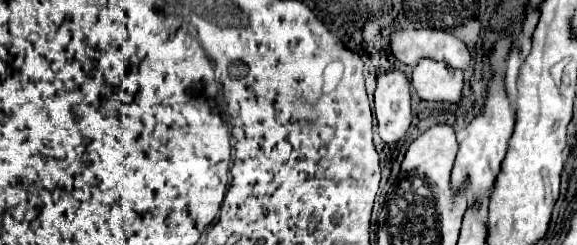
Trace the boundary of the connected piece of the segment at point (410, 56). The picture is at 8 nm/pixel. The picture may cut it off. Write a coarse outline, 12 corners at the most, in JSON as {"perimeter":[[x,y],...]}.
{"perimeter":[[397,29],[389,49],[415,67],[437,57],[461,71],[471,63],[465,43],[439,29]]}

